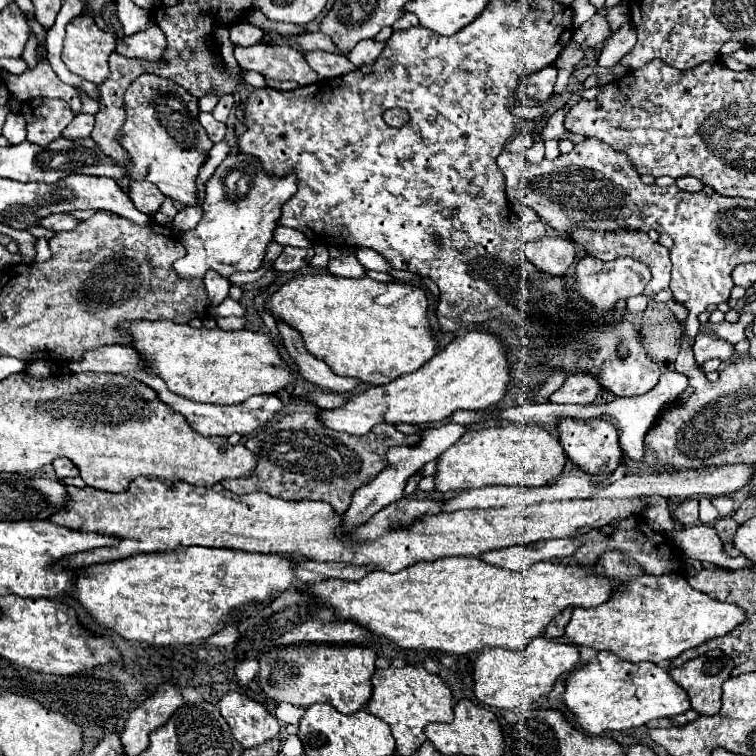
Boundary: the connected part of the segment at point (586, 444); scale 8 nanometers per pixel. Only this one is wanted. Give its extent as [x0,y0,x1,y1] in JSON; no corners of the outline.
[558,417,622,475]

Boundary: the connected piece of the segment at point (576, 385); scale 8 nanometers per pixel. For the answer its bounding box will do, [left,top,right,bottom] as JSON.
[550,371,600,403]

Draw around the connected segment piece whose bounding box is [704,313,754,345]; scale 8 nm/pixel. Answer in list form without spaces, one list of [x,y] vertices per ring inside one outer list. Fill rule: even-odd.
[[[742,313],[736,323],[728,323],[728,321],[712,323],[712,321],[708,321],[708,323],[704,323],[704,329],[708,329],[712,335],[716,335],[716,337],[732,343],[732,345],[736,345],[738,341],[748,339],[746,337],[746,329],[750,327],[752,319],[754,319],[752,313]]]

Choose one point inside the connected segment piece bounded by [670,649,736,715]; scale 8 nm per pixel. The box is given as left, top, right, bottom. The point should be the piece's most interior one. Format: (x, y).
(701, 678)

